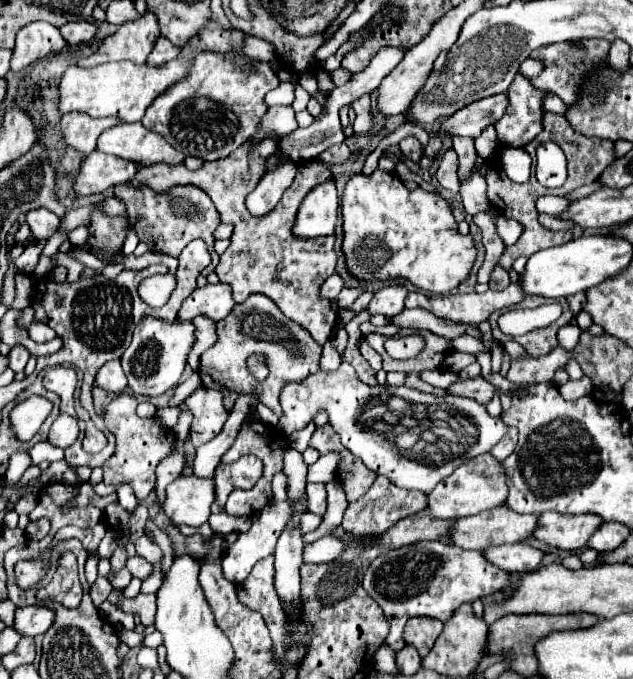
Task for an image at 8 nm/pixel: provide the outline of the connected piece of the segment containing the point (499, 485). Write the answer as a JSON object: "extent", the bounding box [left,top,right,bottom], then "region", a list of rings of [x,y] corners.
{"extent":[428,454,506,520],"region":[[[482,454],[458,466],[448,478],[438,482],[438,486],[428,494],[428,512],[432,518],[454,520],[460,516],[480,514],[484,510],[492,510],[502,506],[506,500],[506,474],[502,474],[502,464],[494,460],[490,454]]]}

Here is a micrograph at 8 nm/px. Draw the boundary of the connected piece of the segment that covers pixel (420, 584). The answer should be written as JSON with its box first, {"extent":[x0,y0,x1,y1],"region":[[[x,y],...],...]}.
{"extent":[364,540,510,652],"region":[[[440,540],[416,542],[406,548],[380,554],[364,574],[364,590],[376,600],[390,624],[386,644],[390,644],[396,652],[404,646],[402,632],[408,618],[428,616],[446,622],[446,618],[450,618],[462,602],[474,602],[476,598],[490,596],[496,590],[506,588],[508,582],[510,576],[486,562],[482,552],[462,550]]]}

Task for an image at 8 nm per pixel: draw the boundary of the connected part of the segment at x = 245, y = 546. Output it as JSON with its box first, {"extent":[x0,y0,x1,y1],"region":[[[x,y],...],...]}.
{"extent":[222,500,290,584],"region":[[[274,500],[268,502],[258,514],[254,514],[250,530],[244,534],[238,534],[238,540],[224,554],[224,560],[222,560],[224,578],[228,578],[234,584],[240,584],[240,582],[244,582],[244,578],[250,574],[252,566],[258,560],[274,554],[278,534],[282,532],[282,526],[286,526],[286,518],[290,518],[290,506],[286,506],[286,502],[274,502]]]}

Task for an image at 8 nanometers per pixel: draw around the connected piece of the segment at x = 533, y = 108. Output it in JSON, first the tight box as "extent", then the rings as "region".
{"extent":[494,74,544,148],"region":[[[516,74],[508,88],[508,108],[504,116],[494,124],[498,140],[508,148],[522,148],[534,140],[542,130],[542,100],[544,92],[534,88],[530,80]]]}

